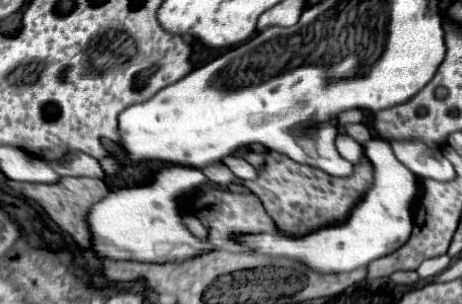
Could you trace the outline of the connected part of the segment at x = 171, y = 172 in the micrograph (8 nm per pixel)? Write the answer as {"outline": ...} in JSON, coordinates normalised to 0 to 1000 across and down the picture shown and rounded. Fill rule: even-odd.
{"outline":[[[346,549],[320,609],[277,615],[238,628],[216,668],[190,701],[190,734],[199,760],[199,806],[216,845],[247,859],[316,859],[316,865],[359,865],[390,859],[433,839],[437,826],[463,819],[446,786],[420,780],[394,734],[381,655],[394,632],[424,615],[420,549]]]}

